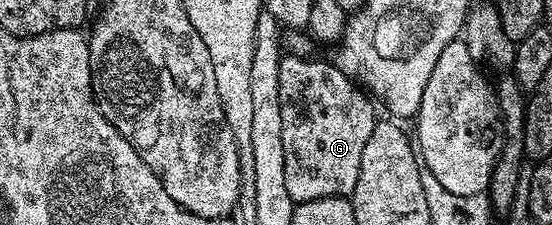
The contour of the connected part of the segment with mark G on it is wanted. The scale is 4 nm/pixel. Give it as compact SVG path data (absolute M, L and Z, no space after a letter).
M288 54L281 58L278 69L278 105L282 105L282 161L286 193L290 193L293 204L331 195L351 196L354 185L358 185L362 149L366 149L366 141L370 141L370 133L374 133L374 125L378 121L371 102L373 100L353 80L336 68L335 62L299 59L296 55Z

